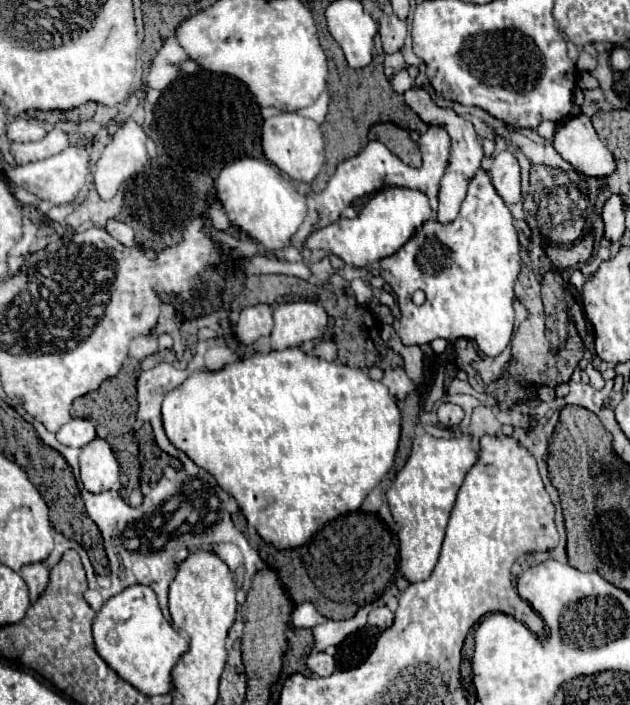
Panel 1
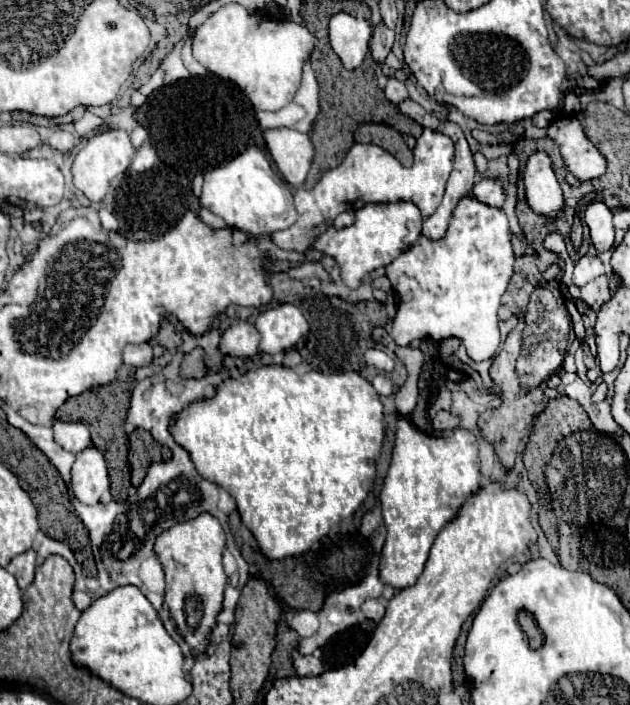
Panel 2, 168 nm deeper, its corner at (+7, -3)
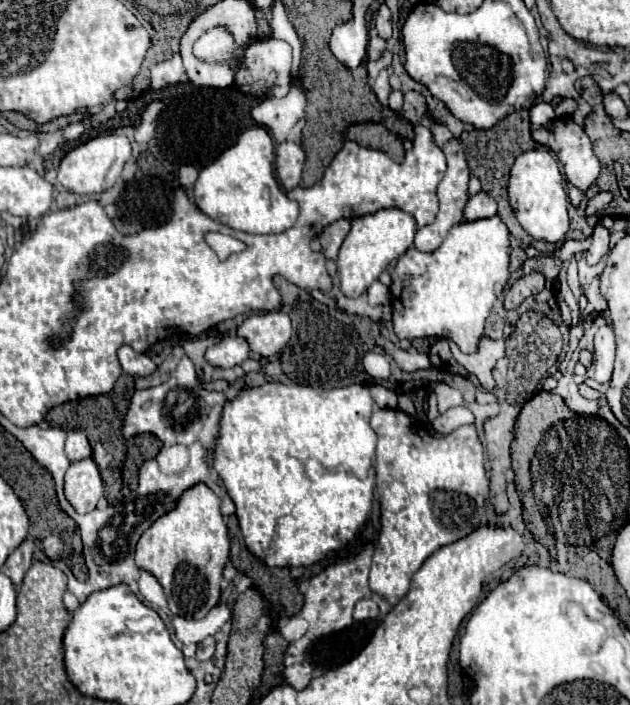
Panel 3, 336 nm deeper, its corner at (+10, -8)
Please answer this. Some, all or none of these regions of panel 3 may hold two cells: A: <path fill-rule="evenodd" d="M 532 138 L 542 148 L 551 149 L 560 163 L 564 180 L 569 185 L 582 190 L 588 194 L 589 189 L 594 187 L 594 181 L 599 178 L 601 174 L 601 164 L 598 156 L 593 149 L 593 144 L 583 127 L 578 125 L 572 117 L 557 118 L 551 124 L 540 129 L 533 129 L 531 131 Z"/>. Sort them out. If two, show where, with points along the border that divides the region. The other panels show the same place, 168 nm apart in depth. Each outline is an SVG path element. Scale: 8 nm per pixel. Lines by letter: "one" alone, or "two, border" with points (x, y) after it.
A: one

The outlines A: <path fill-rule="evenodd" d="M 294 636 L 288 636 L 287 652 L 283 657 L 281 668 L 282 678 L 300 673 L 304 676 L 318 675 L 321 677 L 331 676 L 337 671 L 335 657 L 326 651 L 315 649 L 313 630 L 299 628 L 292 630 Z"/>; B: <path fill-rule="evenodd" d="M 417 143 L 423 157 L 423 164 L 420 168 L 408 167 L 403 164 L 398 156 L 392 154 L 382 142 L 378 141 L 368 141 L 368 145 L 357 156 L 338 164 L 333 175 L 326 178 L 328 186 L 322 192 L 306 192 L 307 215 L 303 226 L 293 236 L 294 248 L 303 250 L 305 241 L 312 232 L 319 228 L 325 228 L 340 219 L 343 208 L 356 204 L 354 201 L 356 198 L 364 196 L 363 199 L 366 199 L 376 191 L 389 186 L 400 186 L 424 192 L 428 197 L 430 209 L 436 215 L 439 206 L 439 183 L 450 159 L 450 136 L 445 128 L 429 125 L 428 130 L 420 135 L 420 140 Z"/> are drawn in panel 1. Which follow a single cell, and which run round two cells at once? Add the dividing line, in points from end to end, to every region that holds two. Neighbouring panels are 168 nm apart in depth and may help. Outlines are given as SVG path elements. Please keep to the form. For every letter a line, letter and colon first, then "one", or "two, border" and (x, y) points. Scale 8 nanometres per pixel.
A: two, border (313, 647), (305, 660), (307, 668), (313, 674)
B: one

